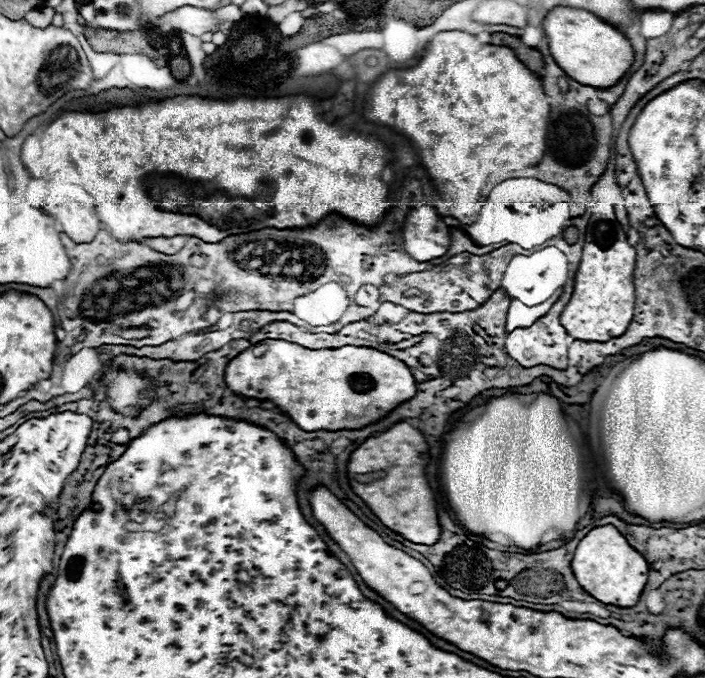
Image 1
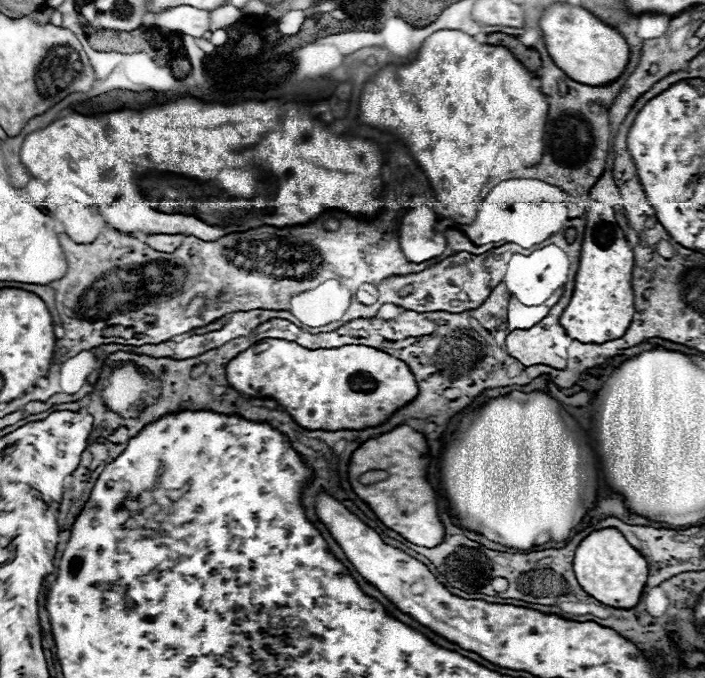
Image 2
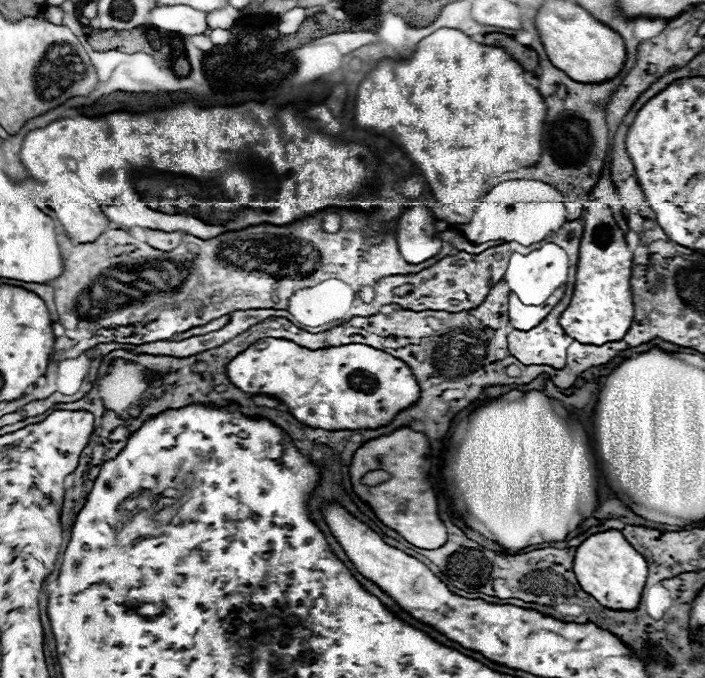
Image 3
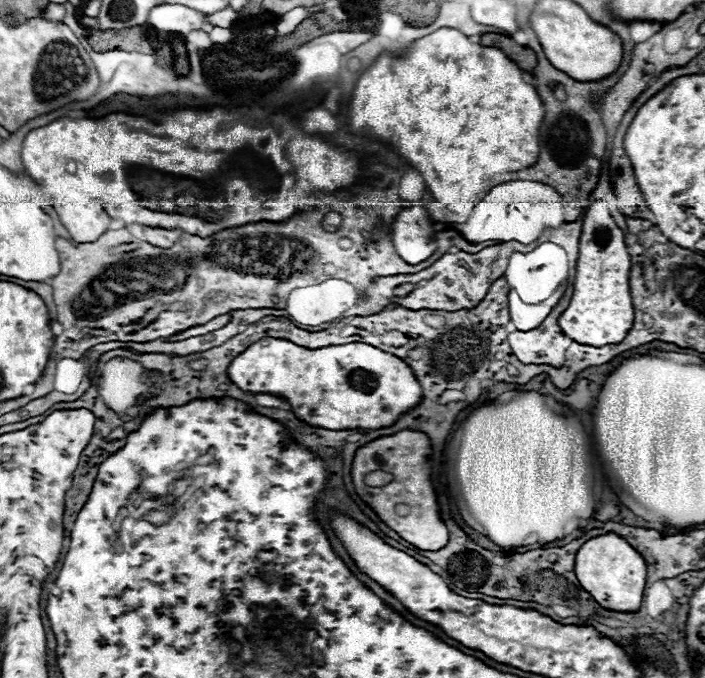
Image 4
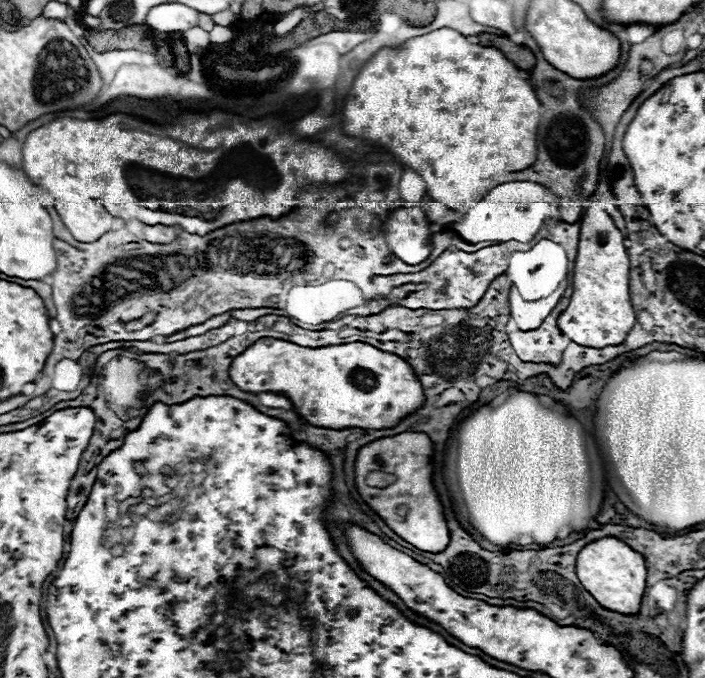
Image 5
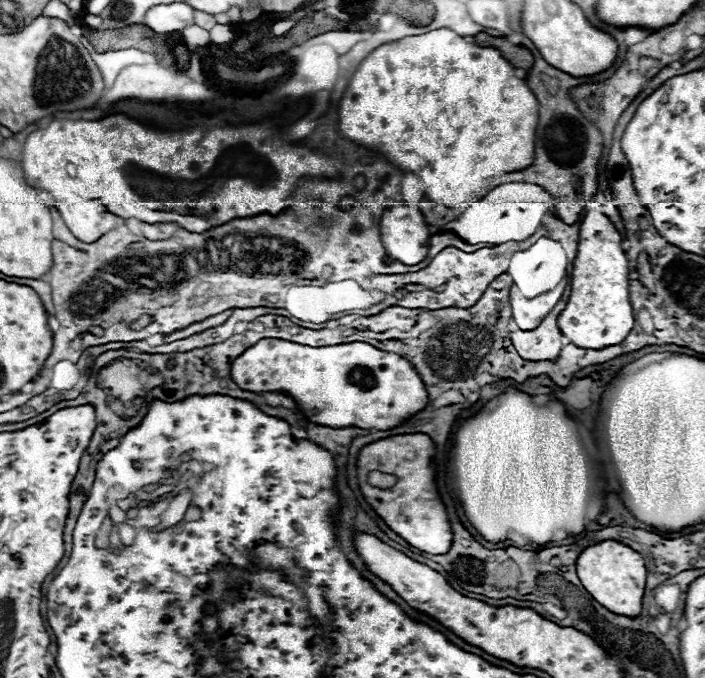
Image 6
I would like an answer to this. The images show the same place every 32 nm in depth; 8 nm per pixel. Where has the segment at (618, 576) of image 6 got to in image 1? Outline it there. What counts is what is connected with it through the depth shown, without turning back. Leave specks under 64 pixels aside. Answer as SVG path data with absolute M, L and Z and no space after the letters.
M596 526L578 544L572 558L572 572L578 584L596 600L620 608L630 608L638 602L648 582L648 562L640 556L616 526Z

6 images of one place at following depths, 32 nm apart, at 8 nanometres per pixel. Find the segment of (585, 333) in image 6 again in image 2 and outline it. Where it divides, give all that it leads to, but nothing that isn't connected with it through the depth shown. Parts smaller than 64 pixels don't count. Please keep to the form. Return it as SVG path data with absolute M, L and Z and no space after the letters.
M590 202L588 224L584 232L584 248L574 282L574 294L570 304L560 316L560 324L574 340L604 344L608 340L624 336L634 316L634 250L628 246L622 228L616 222L614 210L606 202Z

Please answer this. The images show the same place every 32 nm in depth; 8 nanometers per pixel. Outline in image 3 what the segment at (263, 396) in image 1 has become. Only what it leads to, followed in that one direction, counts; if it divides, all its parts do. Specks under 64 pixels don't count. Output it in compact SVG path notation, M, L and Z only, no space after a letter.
M264 338L240 352L226 366L226 376L246 394L278 398L300 424L322 430L378 428L420 396L408 364L366 344L308 350L290 340Z

